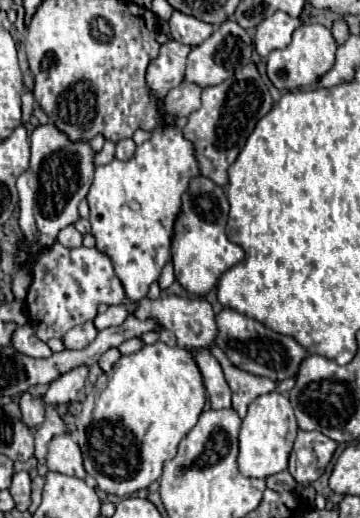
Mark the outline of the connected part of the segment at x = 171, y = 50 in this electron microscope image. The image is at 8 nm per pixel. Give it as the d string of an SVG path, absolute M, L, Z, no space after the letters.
M167 41L161 47L161 53L155 61L151 61L147 69L147 85L157 97L165 97L169 89L177 87L185 79L185 63L191 47Z

